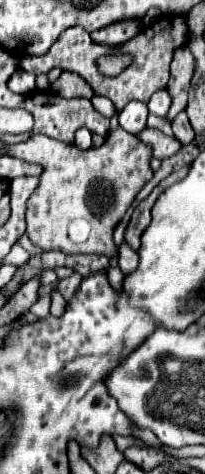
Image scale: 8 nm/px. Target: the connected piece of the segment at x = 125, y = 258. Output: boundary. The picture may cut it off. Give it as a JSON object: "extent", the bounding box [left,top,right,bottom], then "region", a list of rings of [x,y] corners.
{"extent":[118,244,138,276],"region":[[[122,244],[122,246],[120,246],[118,266],[120,266],[120,270],[122,270],[124,276],[132,274],[132,272],[138,268],[138,254],[136,254],[128,244]]]}

